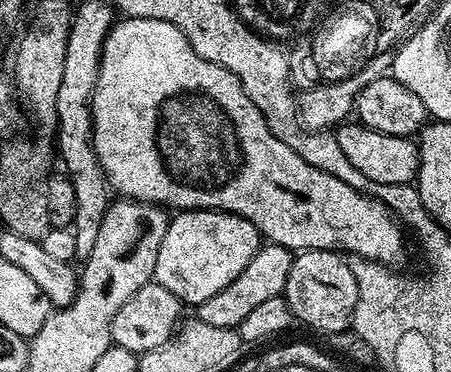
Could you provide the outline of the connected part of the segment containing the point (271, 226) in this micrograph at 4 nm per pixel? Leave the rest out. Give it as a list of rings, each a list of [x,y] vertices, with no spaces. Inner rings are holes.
[[[123,17],[116,22],[107,34],[101,53],[97,85],[95,92],[91,94],[91,116],[93,117],[93,145],[101,161],[101,169],[111,185],[112,192],[120,196],[136,199],[142,203],[154,203],[164,209],[228,211],[245,217],[245,221],[252,223],[266,242],[287,247],[292,253],[336,250],[348,256],[360,255],[362,259],[373,259],[385,267],[394,268],[399,265],[395,263],[401,262],[403,254],[407,251],[406,245],[403,244],[404,228],[382,201],[368,195],[365,191],[358,191],[345,185],[345,181],[321,169],[313,169],[309,161],[297,157],[297,153],[293,153],[293,149],[289,149],[289,145],[285,145],[285,141],[281,141],[269,129],[261,109],[257,109],[257,105],[253,105],[253,101],[249,101],[249,97],[243,92],[241,81],[233,73],[229,73],[229,69],[213,61],[205,61],[205,57],[201,57],[195,52],[193,45],[189,45],[185,33],[181,33],[181,29],[177,29],[177,25],[169,21]]]

